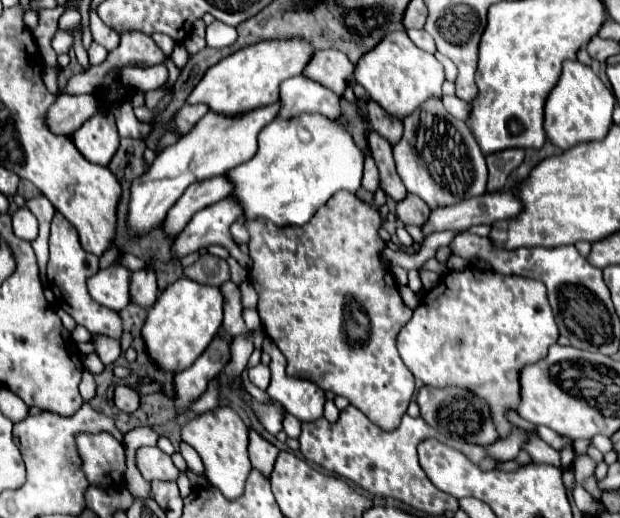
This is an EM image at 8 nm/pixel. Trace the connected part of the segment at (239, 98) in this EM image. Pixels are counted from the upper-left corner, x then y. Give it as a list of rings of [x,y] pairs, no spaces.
[[[263,41],[221,59],[213,65],[193,93],[187,97],[187,105],[203,103],[211,111],[225,117],[239,117],[259,107],[267,107],[279,101],[279,83],[299,75],[313,55],[313,47],[303,41]]]

